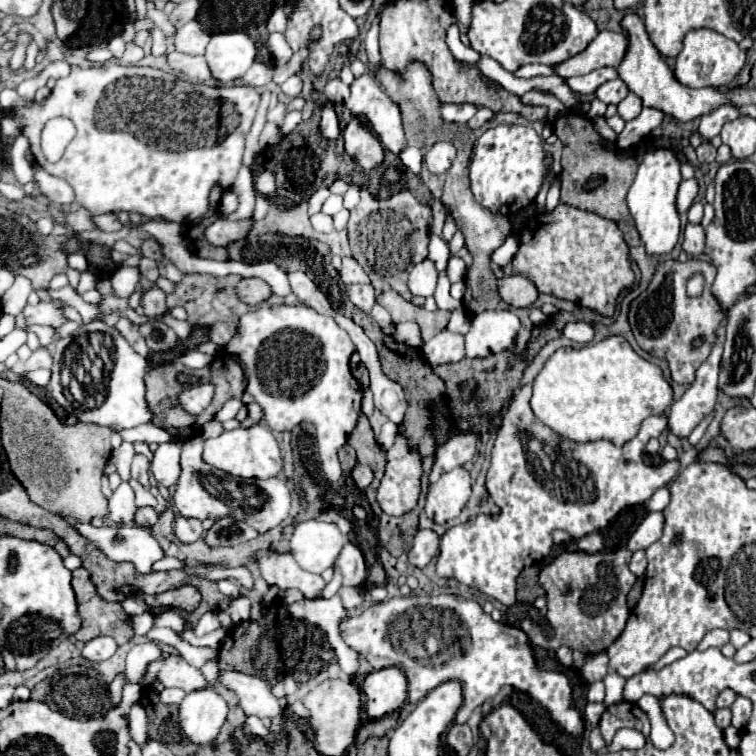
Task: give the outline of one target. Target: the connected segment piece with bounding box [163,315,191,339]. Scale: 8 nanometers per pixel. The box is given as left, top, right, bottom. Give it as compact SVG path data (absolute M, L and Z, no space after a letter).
M165 315L165 317L163 317L163 321L165 321L169 327L173 327L173 329L175 329L175 333L177 333L177 337L179 337L179 339L189 337L189 333L191 333L191 325L189 325L187 321L177 321L177 319L169 317L169 315Z

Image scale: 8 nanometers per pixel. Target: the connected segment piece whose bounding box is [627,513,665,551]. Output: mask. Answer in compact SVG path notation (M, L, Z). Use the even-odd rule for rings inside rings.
M649 513L643 523L637 527L637 531L631 535L627 547L629 551L647 549L651 543L655 543L663 533L663 513Z

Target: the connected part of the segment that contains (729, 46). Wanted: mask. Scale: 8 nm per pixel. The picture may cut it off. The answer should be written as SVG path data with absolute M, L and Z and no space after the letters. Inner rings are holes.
M697 29L689 31L685 41L683 41L683 51L677 55L675 61L675 77L693 89L703 89L703 87L721 87L729 85L737 73L745 65L745 51L739 49L739 45L725 35L711 31L711 29Z

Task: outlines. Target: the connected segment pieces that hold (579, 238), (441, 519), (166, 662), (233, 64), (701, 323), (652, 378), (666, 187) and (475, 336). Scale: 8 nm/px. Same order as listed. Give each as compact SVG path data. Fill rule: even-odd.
M559 203L553 211L541 213L535 219L535 223L529 225L529 229L525 227L519 235L519 241L521 243L519 243L517 253L513 255L513 259L507 265L501 267L501 271L505 275L511 275L511 273L525 275L527 279L531 279L535 283L539 293L549 293L559 299L573 301L573 303L587 307L591 311L597 311L599 315L611 317L621 291L635 285L635 273L631 269L633 259L629 255L629 247L623 239L621 229L617 227L615 221L605 219L597 213L589 213L589 211Z
M457 467L449 473L443 473L437 483L427 491L425 513L435 523L445 523L455 519L471 497L471 477L465 467Z
M169 655L161 657L153 663L149 663L141 685L153 685L155 679L159 679L165 687L179 687L183 691L195 691L207 687L207 681L203 673L195 667L191 667L181 655Z
M241 31L213 35L205 51L209 71L213 79L219 79L221 83L229 83L243 77L255 61L255 55L255 41Z
M689 259L687 263L661 261L647 291L641 293L631 303L631 309L629 309L629 323L631 323L633 335L639 343L639 347L655 357L663 355L663 359L669 363L671 379L679 385L689 385L693 381L691 373L695 373L695 369L711 353L713 341L715 341L715 331L725 317L719 301L711 293L713 279L715 279L715 267L707 261L701 261L701 259ZM695 273L705 277L705 291L701 297L687 295L687 281ZM695 337L705 339L703 347L691 349L691 339L695 339Z
M607 337L599 343L573 349L563 347L557 349L539 375L533 381L533 395L531 395L531 409L535 417L551 427L561 437L575 441L575 443L587 443L587 441L599 441L609 439L615 445L623 445L629 439L633 439L639 431L639 425L643 419L651 415L661 415L671 405L673 391L669 383L663 379L661 369L643 357L639 357L631 345L623 337Z
M657 149L657 151L649 151L643 155L635 181L627 193L627 205L635 219L635 227L641 235L641 243L645 245L647 255L671 253L671 249L679 241L681 221L679 221L677 207L675 207L675 195L677 195L679 183L681 183L679 161L673 155L673 151Z
M485 309L471 317L471 329L465 335L467 357L487 357L501 353L515 343L519 333L519 317L511 311Z

